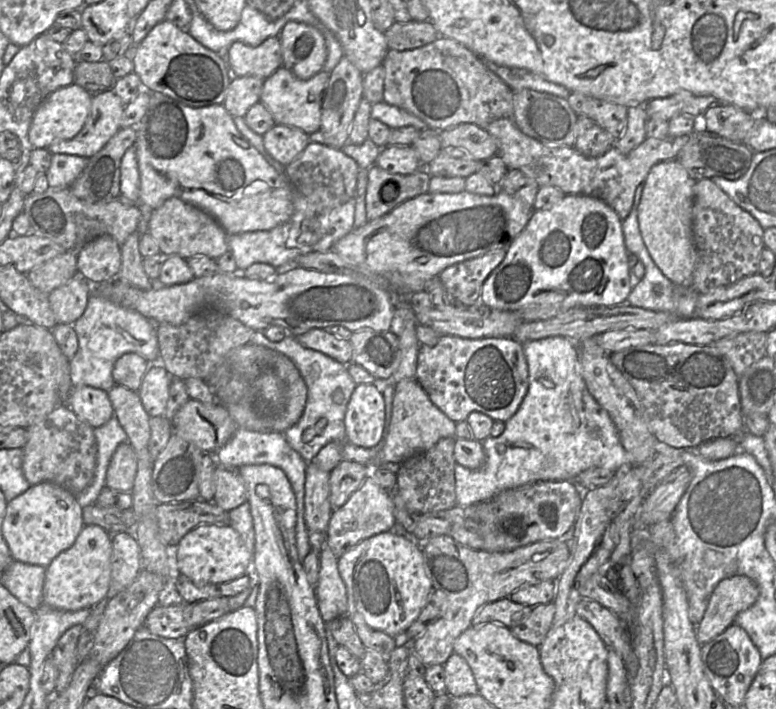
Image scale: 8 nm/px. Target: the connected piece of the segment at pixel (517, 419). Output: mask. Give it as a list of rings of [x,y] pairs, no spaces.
[[[552,336],[542,339],[529,341],[523,344],[524,354],[528,364],[529,387],[517,412],[505,422],[505,430],[499,437],[489,436],[481,441],[486,455],[486,461],[482,467],[471,470],[458,463],[455,465],[455,493],[456,505],[465,507],[486,500],[490,500],[495,495],[511,488],[524,486],[536,482],[547,481],[572,481],[579,473],[591,467],[608,468],[617,471],[623,466],[632,466],[629,461],[629,454],[621,444],[618,430],[608,412],[590,394],[586,383],[581,374],[579,352],[576,342],[563,336]]]

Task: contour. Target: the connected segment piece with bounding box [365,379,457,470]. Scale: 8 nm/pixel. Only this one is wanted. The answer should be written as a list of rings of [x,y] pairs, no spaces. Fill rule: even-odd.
[[[402,379],[394,386],[392,417],[383,447],[375,458],[365,465],[372,470],[384,463],[401,464],[415,454],[430,449],[440,439],[455,437],[456,424],[433,404],[416,379]]]

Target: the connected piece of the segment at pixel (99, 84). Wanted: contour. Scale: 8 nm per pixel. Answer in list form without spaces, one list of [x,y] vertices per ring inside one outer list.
[[[77,61],[73,71],[74,84],[84,88],[92,96],[113,89],[116,78],[110,68],[109,62]]]

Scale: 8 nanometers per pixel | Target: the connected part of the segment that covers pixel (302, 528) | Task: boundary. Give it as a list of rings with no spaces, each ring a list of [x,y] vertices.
[[[238,428],[231,439],[214,453],[218,466],[228,470],[237,470],[245,465],[268,464],[282,469],[291,483],[296,497],[297,524],[296,524],[296,546],[300,561],[304,561],[311,552],[309,536],[305,522],[305,480],[306,462],[301,455],[294,450],[286,441],[284,434],[274,431],[256,432]]]

